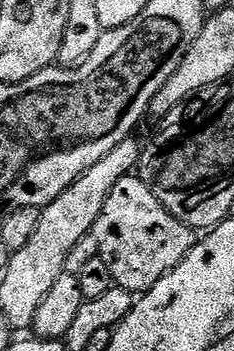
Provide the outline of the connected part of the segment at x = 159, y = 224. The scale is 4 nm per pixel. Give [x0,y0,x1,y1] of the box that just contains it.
[93,176,195,295]

